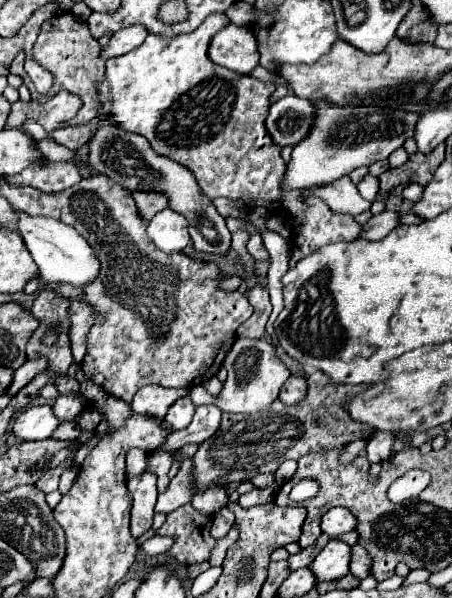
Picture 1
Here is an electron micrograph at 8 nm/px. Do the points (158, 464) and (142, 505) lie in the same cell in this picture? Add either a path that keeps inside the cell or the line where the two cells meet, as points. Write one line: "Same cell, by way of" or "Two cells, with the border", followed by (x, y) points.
Two cells, with the border (147, 471), (148, 473), (154, 474), (157, 477), (156, 485), (158, 489), (158, 494)

